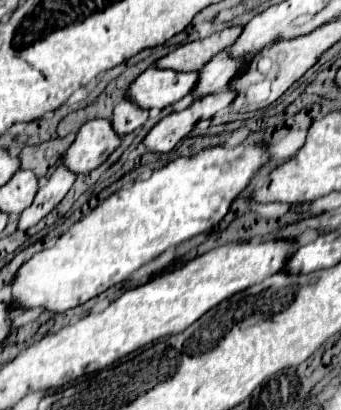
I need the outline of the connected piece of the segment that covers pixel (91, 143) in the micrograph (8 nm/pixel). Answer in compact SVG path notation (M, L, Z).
M89 120L81 126L75 142L61 156L61 162L73 174L85 174L101 166L117 146L119 136L109 120Z

